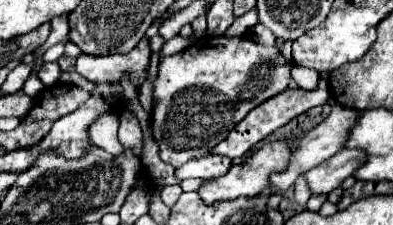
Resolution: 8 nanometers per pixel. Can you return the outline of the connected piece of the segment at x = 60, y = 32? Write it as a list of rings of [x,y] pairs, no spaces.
[[[55,18],[55,20],[51,20],[51,34],[49,34],[47,42],[45,42],[39,50],[35,50],[35,62],[37,62],[53,44],[67,42],[67,30],[69,30],[67,18]]]

